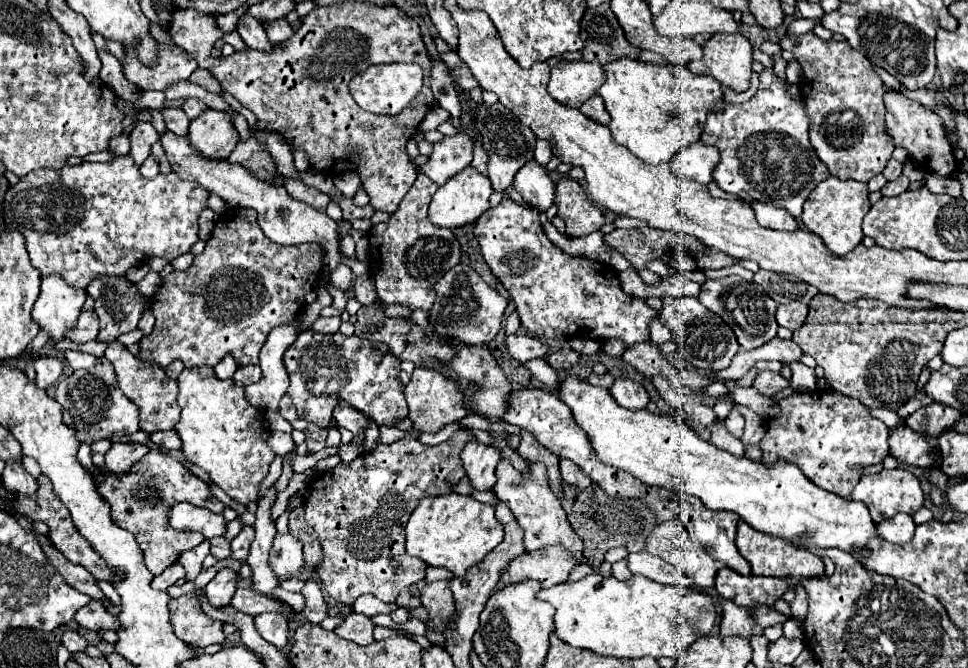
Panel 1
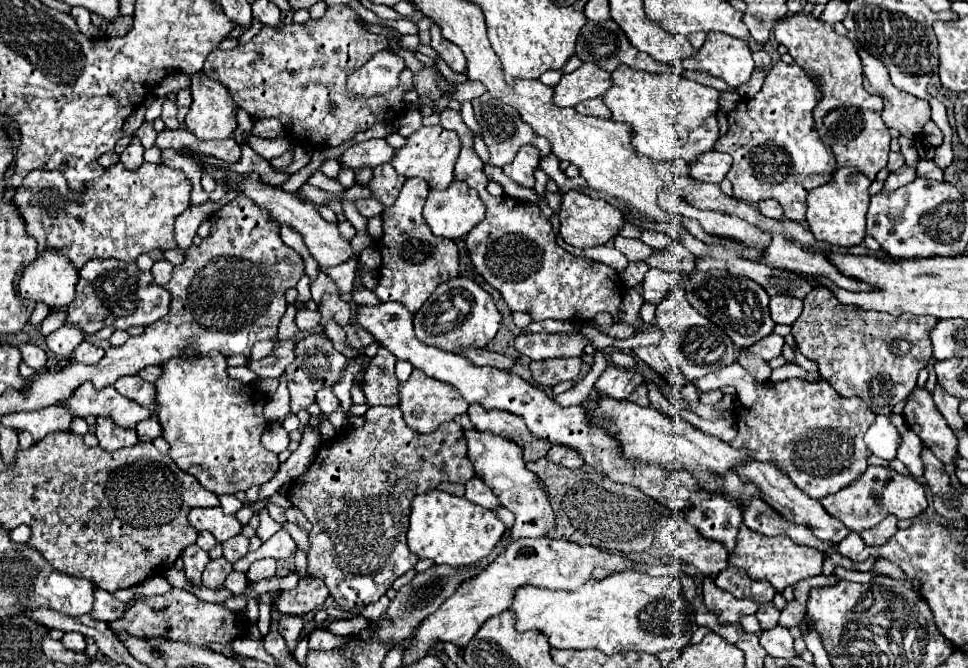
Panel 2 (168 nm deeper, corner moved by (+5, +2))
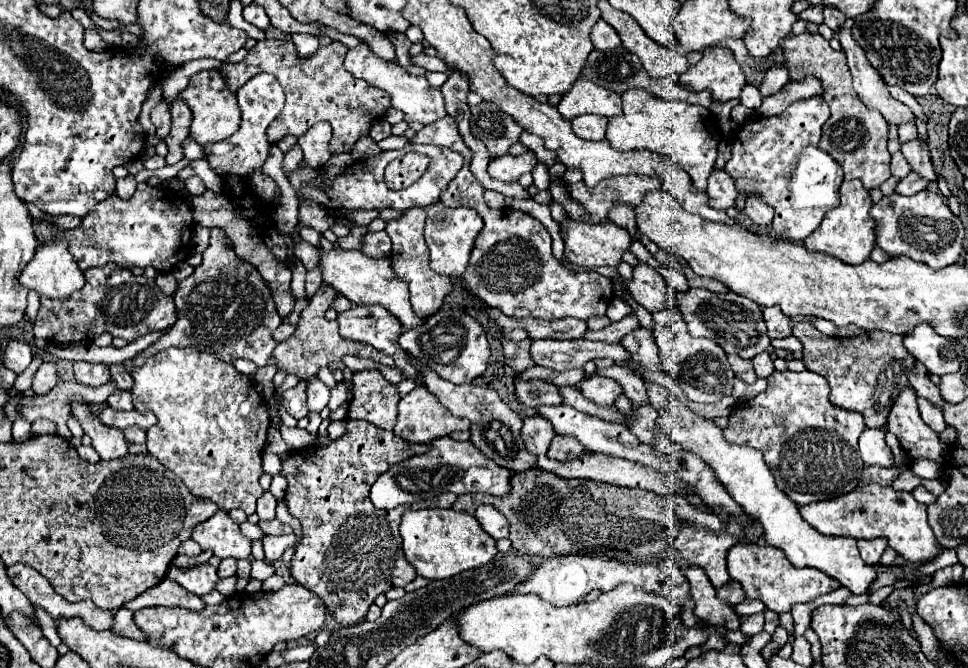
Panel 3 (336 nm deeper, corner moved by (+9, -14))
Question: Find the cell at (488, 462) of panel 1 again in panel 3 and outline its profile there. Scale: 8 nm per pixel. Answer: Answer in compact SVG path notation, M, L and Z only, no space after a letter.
M482 504L480 508L476 508L474 518L480 522L480 526L482 526L494 540L508 538L508 520L506 520L496 508Z

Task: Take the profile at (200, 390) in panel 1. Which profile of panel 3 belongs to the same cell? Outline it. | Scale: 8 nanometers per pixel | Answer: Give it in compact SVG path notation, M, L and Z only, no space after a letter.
M168 348L146 360L142 368L134 368L130 374L134 378L134 408L140 412L154 412L158 418L158 422L146 432L148 452L156 456L164 468L172 470L194 496L212 500L224 512L240 508L248 516L254 514L256 500L264 494L258 480L264 474L262 450L270 428L270 414L252 380L240 374L232 364L196 348Z

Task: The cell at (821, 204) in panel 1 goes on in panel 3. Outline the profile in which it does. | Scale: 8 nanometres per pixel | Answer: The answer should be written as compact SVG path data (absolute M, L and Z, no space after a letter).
M860 180L842 182L840 186L840 204L826 212L822 224L804 240L804 246L812 252L824 252L828 256L836 256L842 262L848 264L862 264L868 260L872 248L874 248L874 224L868 216L872 208L872 200L868 196L868 190L862 186Z

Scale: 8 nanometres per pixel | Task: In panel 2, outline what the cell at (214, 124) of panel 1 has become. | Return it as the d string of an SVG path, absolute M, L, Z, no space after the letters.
M196 72L190 76L190 92L192 92L192 106L186 114L186 130L190 130L200 140L224 140L230 138L230 134L236 128L236 110L230 92L226 86L222 86L218 80L212 80L204 72Z

